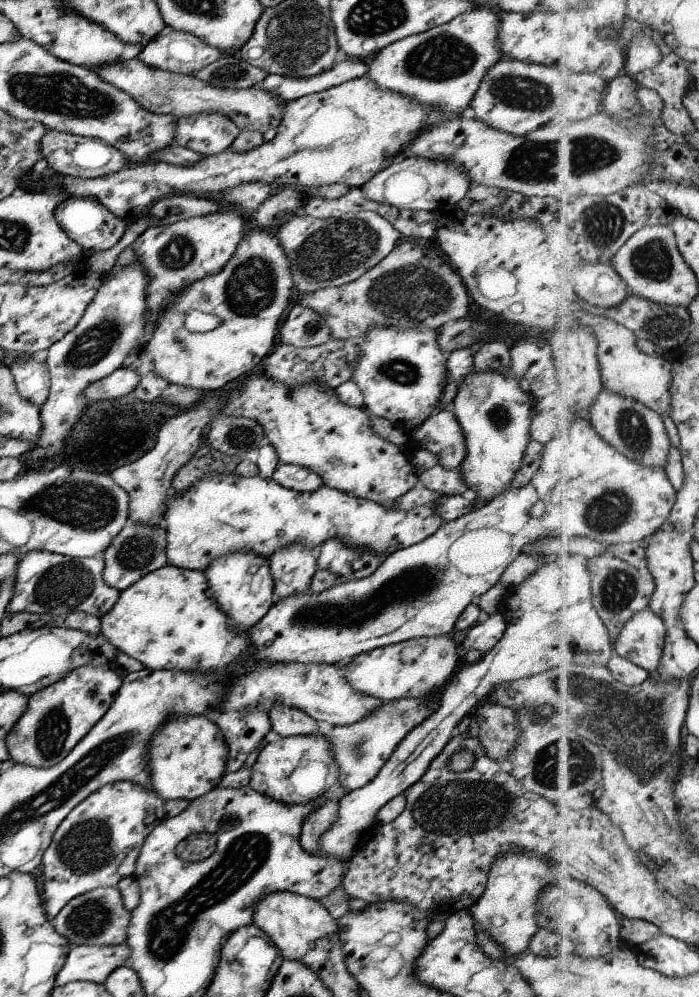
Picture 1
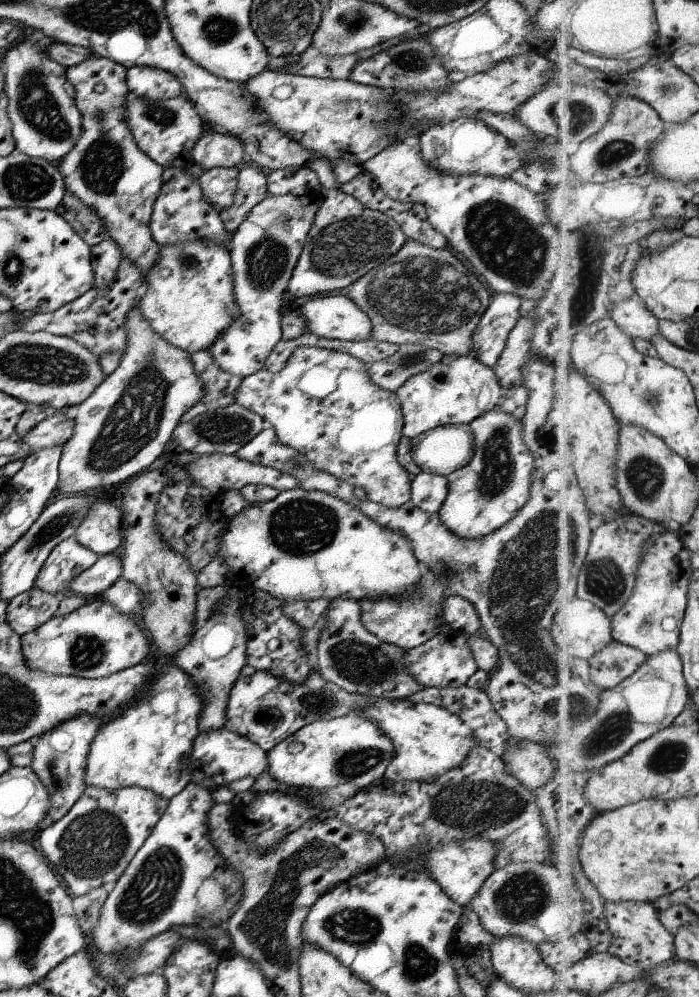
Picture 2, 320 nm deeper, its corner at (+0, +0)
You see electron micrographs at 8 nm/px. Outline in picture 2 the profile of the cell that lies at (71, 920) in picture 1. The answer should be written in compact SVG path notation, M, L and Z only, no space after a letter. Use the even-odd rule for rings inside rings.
M101 885L88 890L85 894L71 897L77 924L84 934L91 932L96 925L101 905L107 898L108 891L109 887Z

